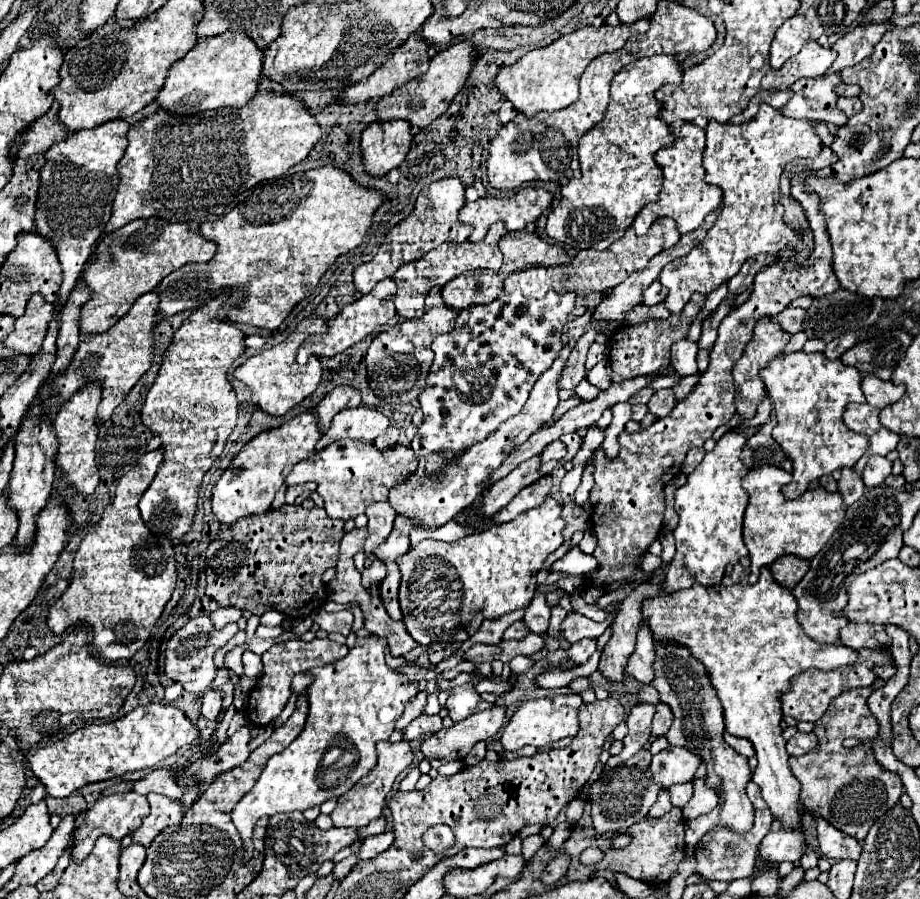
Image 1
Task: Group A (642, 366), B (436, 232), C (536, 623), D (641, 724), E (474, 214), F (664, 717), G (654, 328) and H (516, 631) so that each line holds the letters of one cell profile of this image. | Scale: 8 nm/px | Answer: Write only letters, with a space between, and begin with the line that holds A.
A G
B
C
D
E
F
H

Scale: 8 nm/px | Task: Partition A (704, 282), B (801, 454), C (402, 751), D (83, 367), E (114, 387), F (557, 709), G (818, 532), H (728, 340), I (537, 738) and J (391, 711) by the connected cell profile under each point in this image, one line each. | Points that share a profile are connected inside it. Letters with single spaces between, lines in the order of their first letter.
A
B
C
D E
F I
G
H
J

